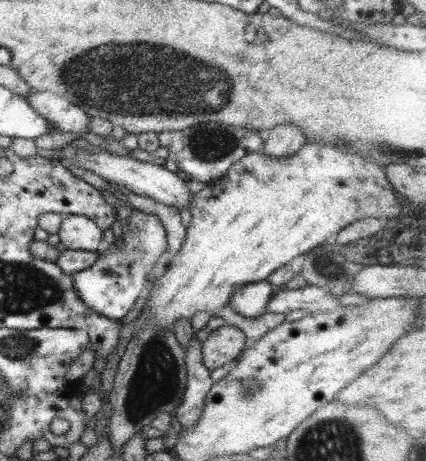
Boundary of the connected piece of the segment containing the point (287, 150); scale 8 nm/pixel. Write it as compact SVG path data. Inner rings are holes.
M279 124L273 126L267 140L263 142L262 152L271 158L287 158L299 150L306 139L303 132L299 131L293 124Z

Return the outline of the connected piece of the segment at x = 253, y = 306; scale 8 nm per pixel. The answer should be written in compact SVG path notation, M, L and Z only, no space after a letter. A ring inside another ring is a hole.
M266 280L255 283L243 284L235 288L229 296L227 305L235 314L245 318L257 318L265 313L265 306L272 293L272 285Z

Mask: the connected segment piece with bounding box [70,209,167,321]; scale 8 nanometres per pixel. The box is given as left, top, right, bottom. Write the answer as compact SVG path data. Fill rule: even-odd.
M133 209L127 221L127 229L122 231L118 240L113 241L111 250L99 253L91 266L70 275L79 300L105 318L115 321L123 318L143 288L145 278L158 271L154 264L165 246L165 229L157 215Z

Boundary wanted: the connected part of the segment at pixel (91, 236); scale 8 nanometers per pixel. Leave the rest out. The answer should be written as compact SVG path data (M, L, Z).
M65 215L56 233L66 249L93 252L101 242L102 230L87 217Z

